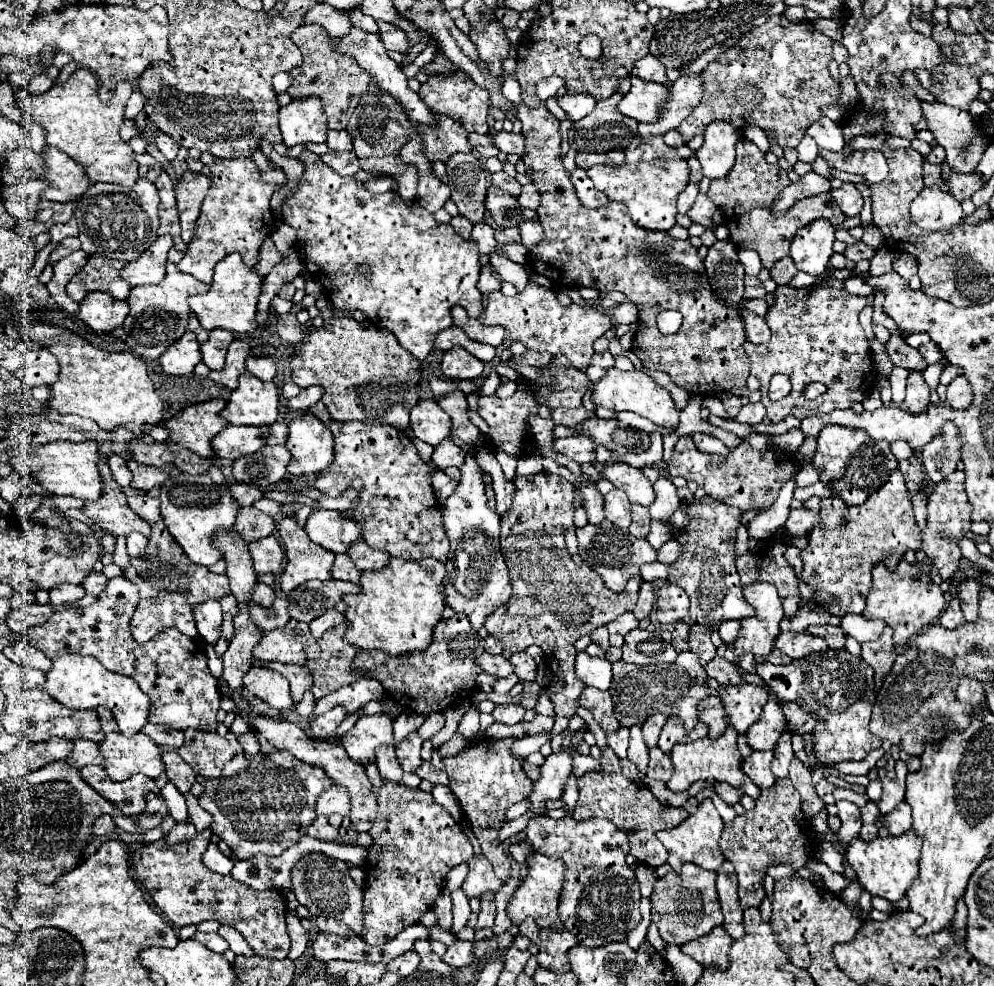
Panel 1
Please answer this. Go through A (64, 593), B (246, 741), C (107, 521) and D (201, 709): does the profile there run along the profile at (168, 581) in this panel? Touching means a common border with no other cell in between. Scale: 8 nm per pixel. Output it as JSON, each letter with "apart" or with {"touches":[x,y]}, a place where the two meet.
{"A":"apart","B":"apart","C":{"touches":[139,516]},"D":{"touches":[157,632]}}

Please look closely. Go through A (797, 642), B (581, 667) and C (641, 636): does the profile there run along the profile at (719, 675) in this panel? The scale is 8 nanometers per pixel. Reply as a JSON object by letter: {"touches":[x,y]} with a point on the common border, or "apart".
{"A":"apart","B":"apart","C":"apart"}

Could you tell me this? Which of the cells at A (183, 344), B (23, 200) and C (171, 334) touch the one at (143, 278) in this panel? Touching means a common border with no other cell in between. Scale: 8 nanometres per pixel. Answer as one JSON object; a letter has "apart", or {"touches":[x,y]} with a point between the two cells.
{"A":"apart","B":"apart","C":{"touches":[156,283]}}

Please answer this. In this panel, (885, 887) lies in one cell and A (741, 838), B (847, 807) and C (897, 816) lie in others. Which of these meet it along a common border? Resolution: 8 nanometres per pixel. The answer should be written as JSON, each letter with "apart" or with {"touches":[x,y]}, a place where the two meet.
{"A":"apart","B":{"touches":[851,840]},"C":{"touches":[901,834]}}

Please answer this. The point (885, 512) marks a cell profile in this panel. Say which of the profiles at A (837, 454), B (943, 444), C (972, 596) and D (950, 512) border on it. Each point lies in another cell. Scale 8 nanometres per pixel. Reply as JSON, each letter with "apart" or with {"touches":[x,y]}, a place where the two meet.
{"A":{"touches":[870,493]},"B":"apart","C":"apart","D":{"touches":[921,539]}}

